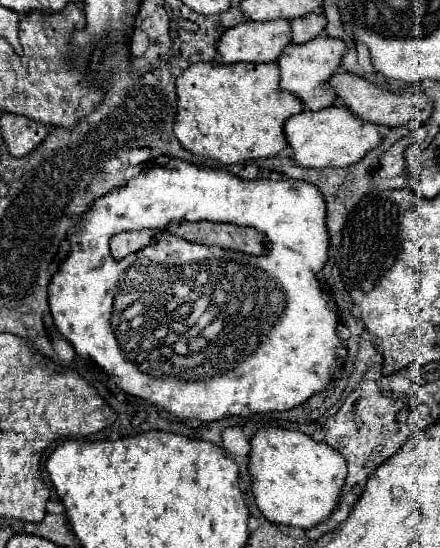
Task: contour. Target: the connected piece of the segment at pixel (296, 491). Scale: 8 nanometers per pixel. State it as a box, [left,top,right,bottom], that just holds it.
[249,427,345,529]

